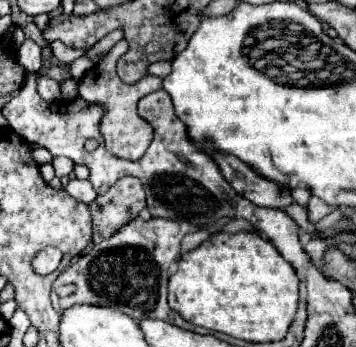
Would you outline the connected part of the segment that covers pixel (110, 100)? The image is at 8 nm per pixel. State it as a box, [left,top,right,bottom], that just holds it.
[78,40,162,160]

